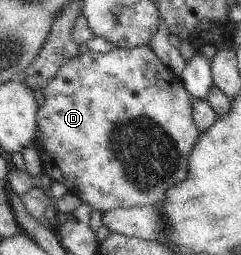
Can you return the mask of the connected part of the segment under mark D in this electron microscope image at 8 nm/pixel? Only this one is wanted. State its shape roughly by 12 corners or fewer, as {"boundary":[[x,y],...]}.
{"boundary":[[149,45],[41,90],[42,171],[109,211],[162,204],[201,132]]}

